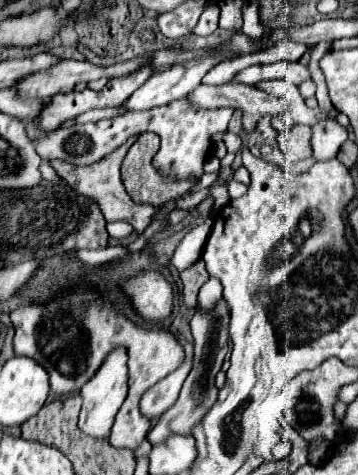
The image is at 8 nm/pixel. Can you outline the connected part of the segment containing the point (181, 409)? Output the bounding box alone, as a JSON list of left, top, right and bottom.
[148,297,230,445]

